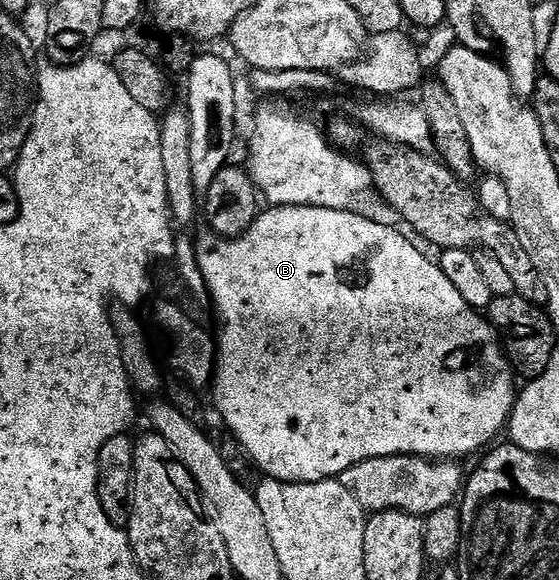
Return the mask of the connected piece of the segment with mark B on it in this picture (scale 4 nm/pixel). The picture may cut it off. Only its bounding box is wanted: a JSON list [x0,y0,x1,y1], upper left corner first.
[196,205,516,483]

